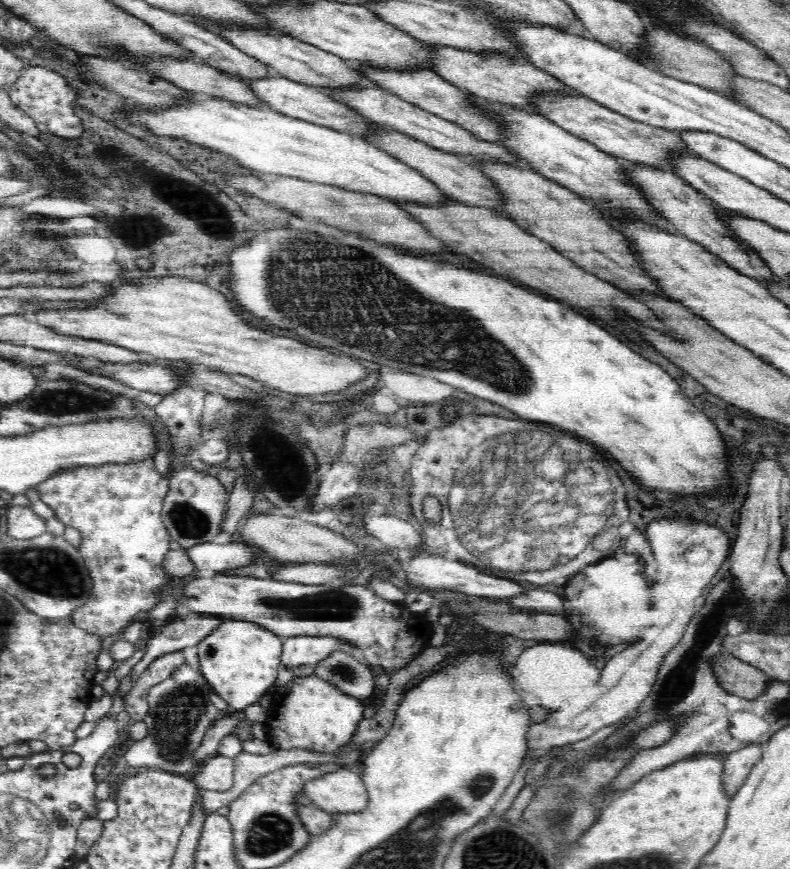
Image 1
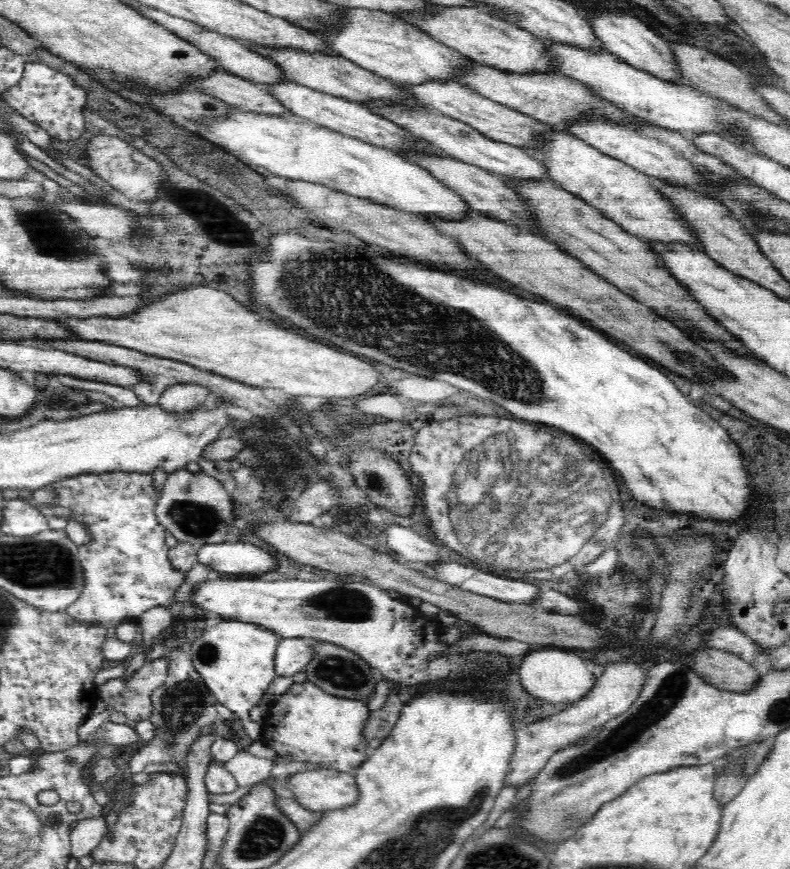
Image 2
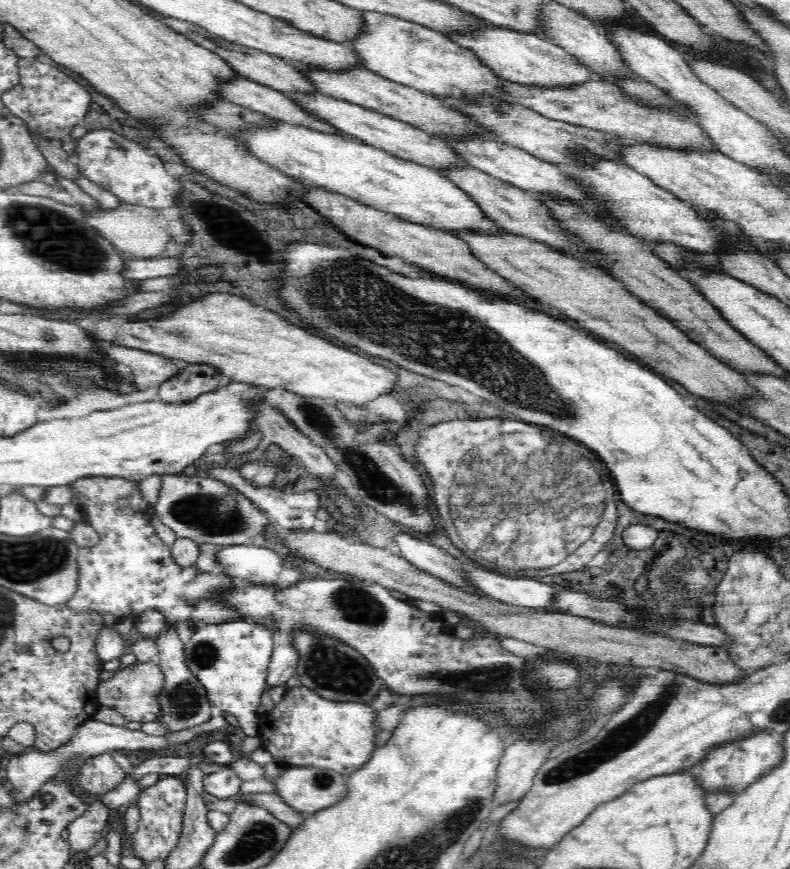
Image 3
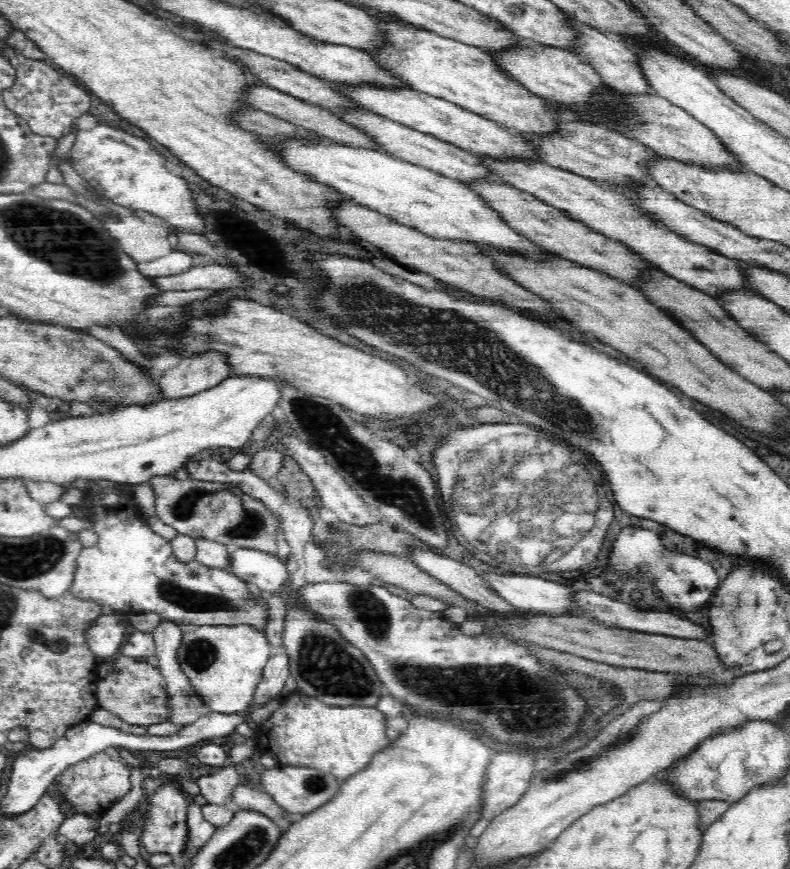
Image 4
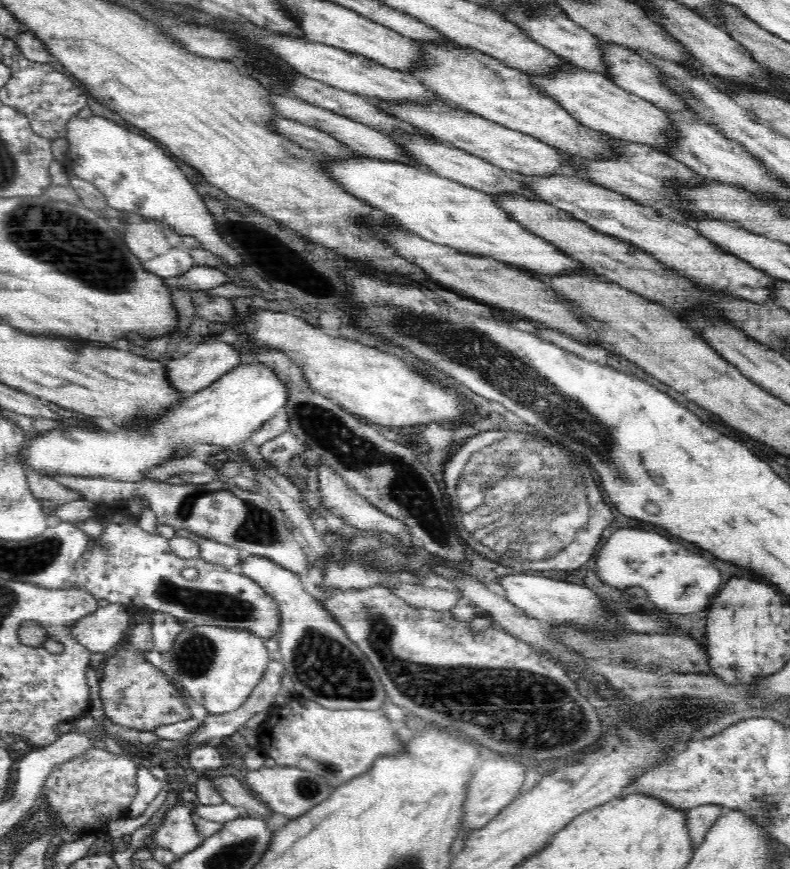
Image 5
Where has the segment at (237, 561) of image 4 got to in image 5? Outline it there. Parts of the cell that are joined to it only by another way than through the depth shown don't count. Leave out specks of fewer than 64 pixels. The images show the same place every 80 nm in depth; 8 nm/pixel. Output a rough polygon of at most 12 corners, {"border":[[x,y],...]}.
{"border":[[264,556],[238,564],[273,595],[294,695],[328,710],[383,709],[371,662]]}

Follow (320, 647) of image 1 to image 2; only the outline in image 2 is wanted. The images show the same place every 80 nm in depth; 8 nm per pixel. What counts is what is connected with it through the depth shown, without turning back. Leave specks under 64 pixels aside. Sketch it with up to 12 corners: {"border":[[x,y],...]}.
{"border":[[283,638],[274,656],[276,676],[292,676],[314,658],[312,641]]}

